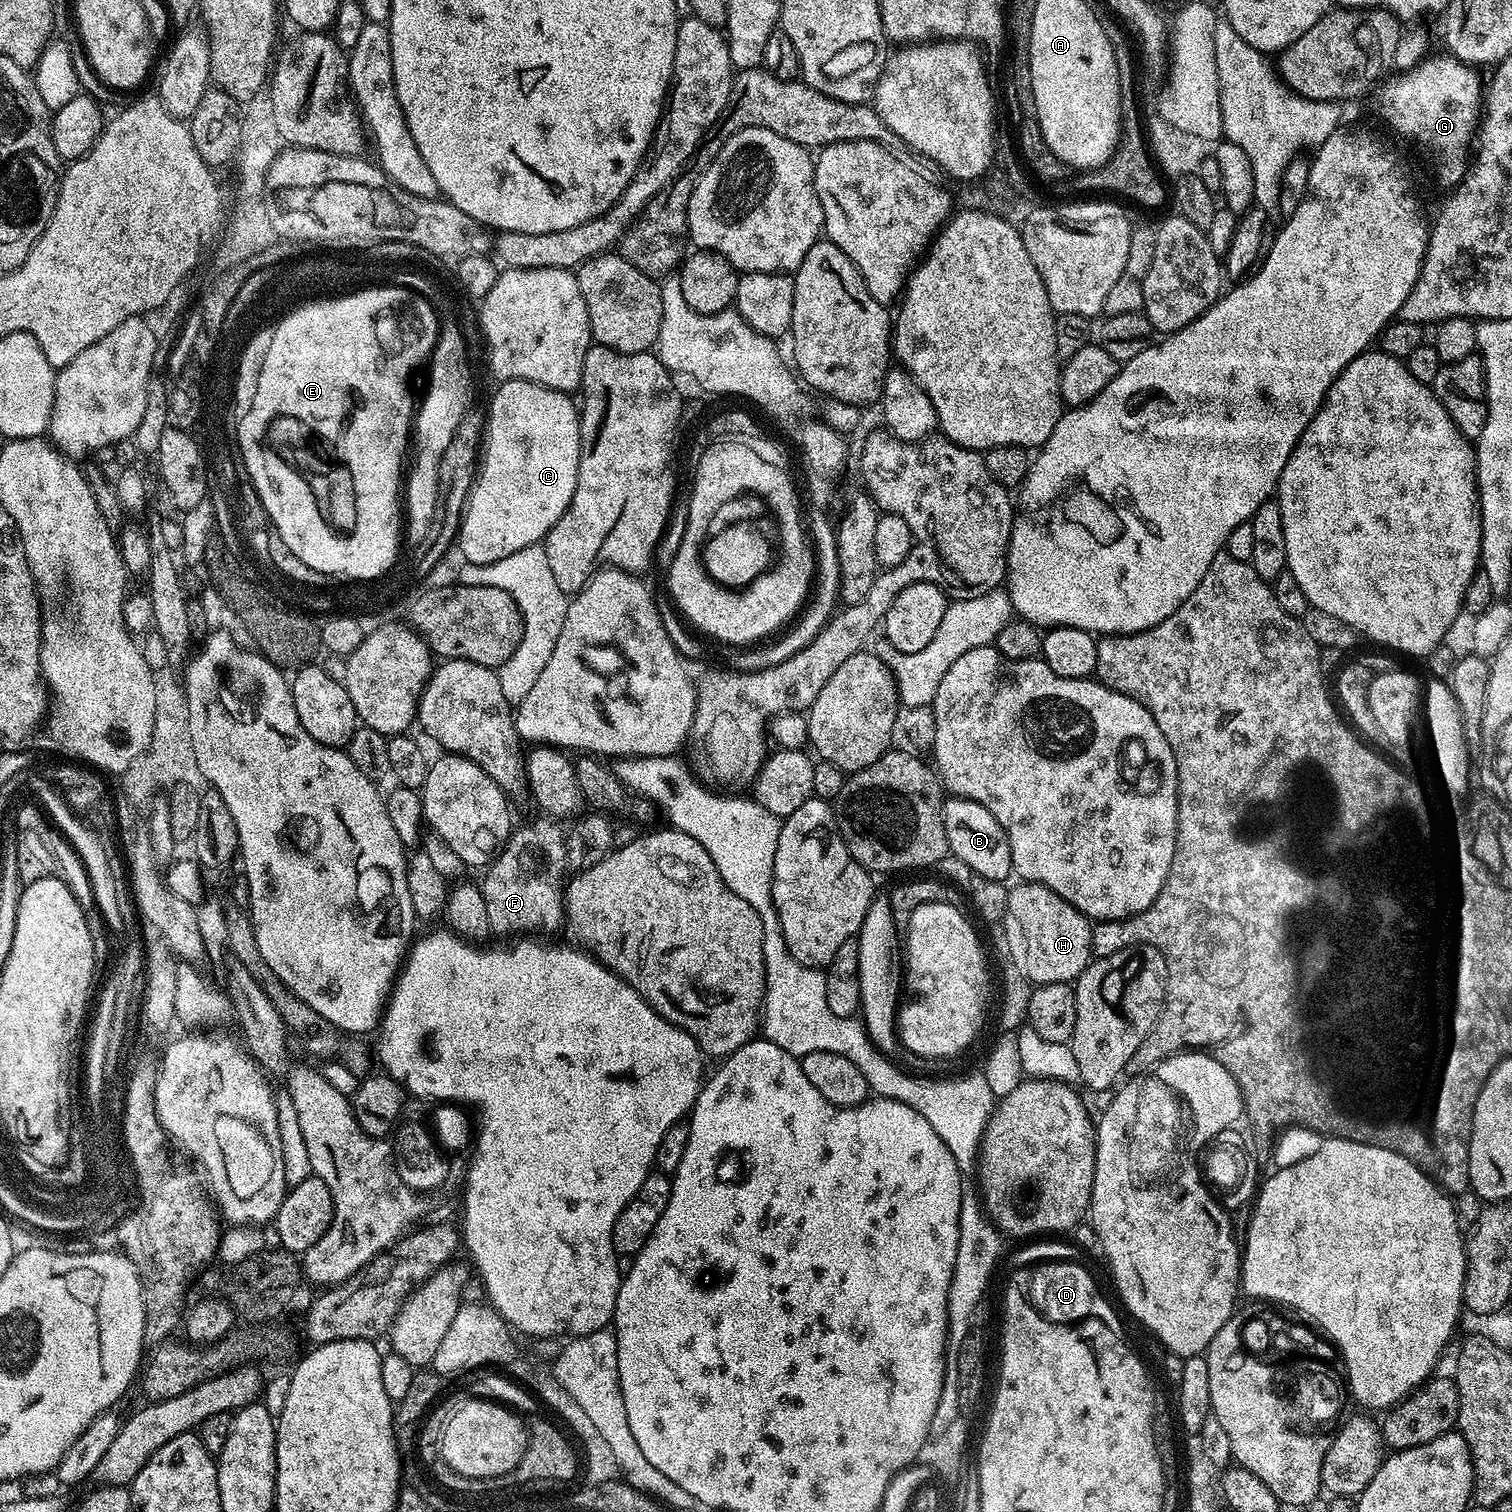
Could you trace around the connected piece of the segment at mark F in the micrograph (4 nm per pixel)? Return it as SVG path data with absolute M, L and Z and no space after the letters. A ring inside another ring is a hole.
M552 818L532 820L515 829L509 836L507 844L500 849L495 860L483 869L484 880L479 881L482 898L486 898L486 914L488 927L495 932L520 932L516 934L548 934L556 932L566 924L564 914L564 893L562 881L566 873L566 846L564 845L565 829L559 828L557 821Z

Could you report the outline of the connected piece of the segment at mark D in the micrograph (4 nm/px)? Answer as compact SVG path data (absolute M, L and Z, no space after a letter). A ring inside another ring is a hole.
M1076 1260L1041 1262L1015 1269L1012 1286L1029 1300L1041 1316L1055 1324L1073 1324L1092 1317L1102 1321L1110 1330L1120 1332L1122 1326L1115 1310L1098 1295L1093 1276Z

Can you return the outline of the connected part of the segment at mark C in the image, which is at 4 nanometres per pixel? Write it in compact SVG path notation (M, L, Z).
M505 380L499 387L486 411L482 463L468 494L458 533L458 544L470 564L498 562L498 558L510 558L510 554L518 554L526 546L540 544L570 506L578 478L580 412L577 405L572 405L573 397L529 380Z

